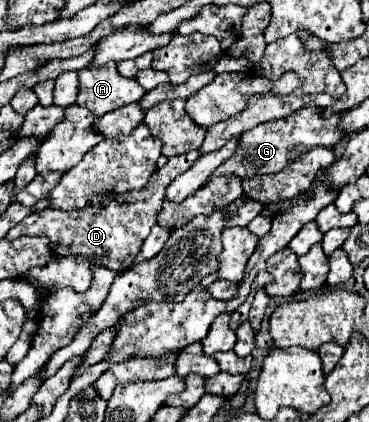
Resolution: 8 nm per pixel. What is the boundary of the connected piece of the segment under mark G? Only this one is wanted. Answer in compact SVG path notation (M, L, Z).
M303 107L297 113L277 119L277 121L267 121L263 125L257 125L255 129L247 131L241 135L237 151L223 161L223 165L219 165L209 179L215 179L219 175L237 175L239 179L251 179L255 175L275 175L279 171L283 171L287 167L287 163L291 163L297 155L313 149L313 147L335 147L341 139L345 139L347 135L341 133L337 129L337 123L341 119L341 115L333 115L333 117L323 117L319 113L321 109L317 107Z

